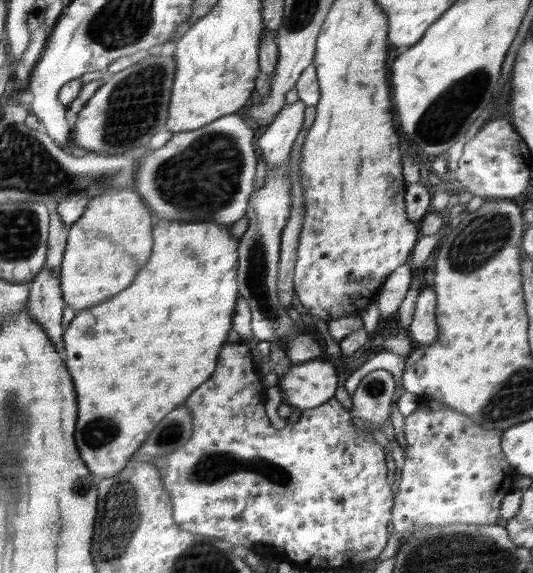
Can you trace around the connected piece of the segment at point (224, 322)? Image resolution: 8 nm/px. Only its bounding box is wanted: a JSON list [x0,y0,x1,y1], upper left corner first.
[63,221,240,477]

